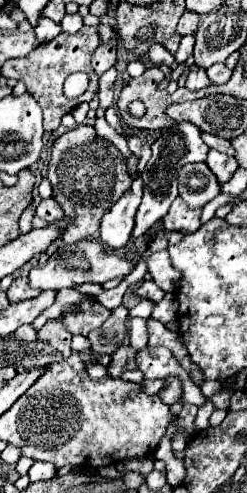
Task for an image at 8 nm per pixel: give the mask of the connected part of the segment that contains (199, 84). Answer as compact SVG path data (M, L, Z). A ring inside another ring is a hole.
M192 65L190 75L188 75L188 79L186 79L186 87L188 87L190 91L198 91L198 89L204 89L204 87L208 87L208 85L210 85L210 79L208 79L208 75L206 75L206 69L202 69L202 67L198 67L198 65Z

